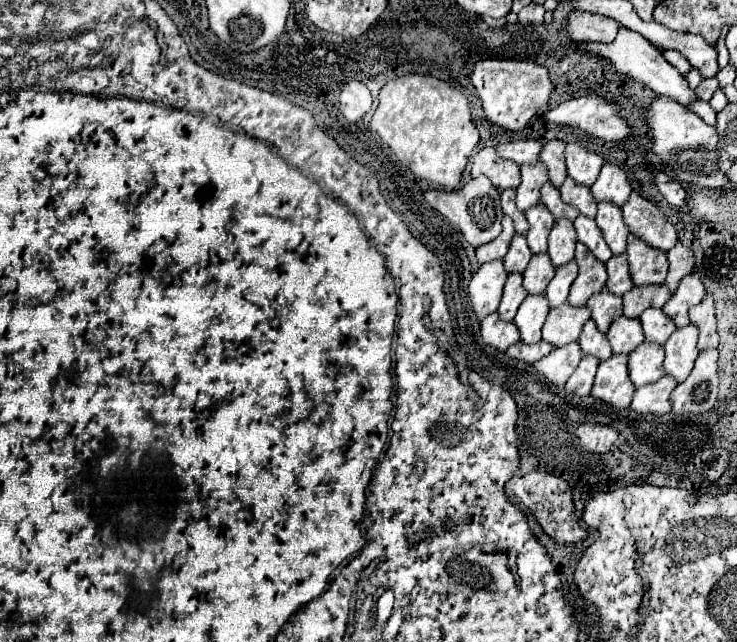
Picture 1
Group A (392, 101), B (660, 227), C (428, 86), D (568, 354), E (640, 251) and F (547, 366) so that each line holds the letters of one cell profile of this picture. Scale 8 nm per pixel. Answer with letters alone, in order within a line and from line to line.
A C
B
D F
E

